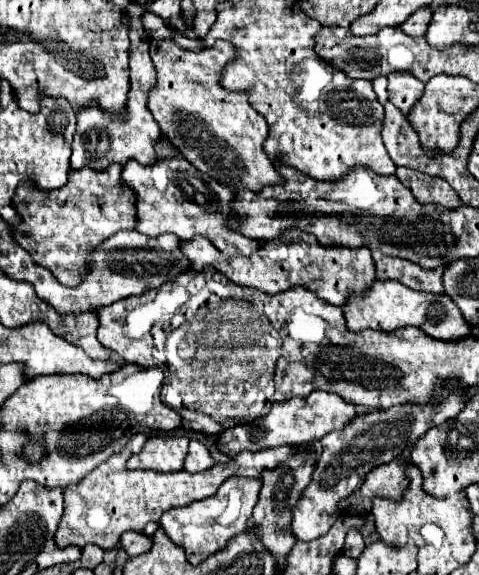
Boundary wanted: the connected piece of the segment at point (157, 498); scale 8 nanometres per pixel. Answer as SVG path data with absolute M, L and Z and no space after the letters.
M126 445L116 457L110 457L102 465L98 465L84 481L72 483L64 489L64 515L60 521L60 529L56 533L58 547L84 547L94 543L102 549L112 549L124 531L142 531L146 523L158 523L162 513L172 507L182 507L192 501L206 499L218 491L218 487L232 475L242 477L260 477L264 469L274 469L280 461L286 461L294 455L294 447L284 449L266 449L260 453L242 451L232 457L228 463L214 465L204 473L156 473L156 471L126 471L126 461L136 453L136 447Z

